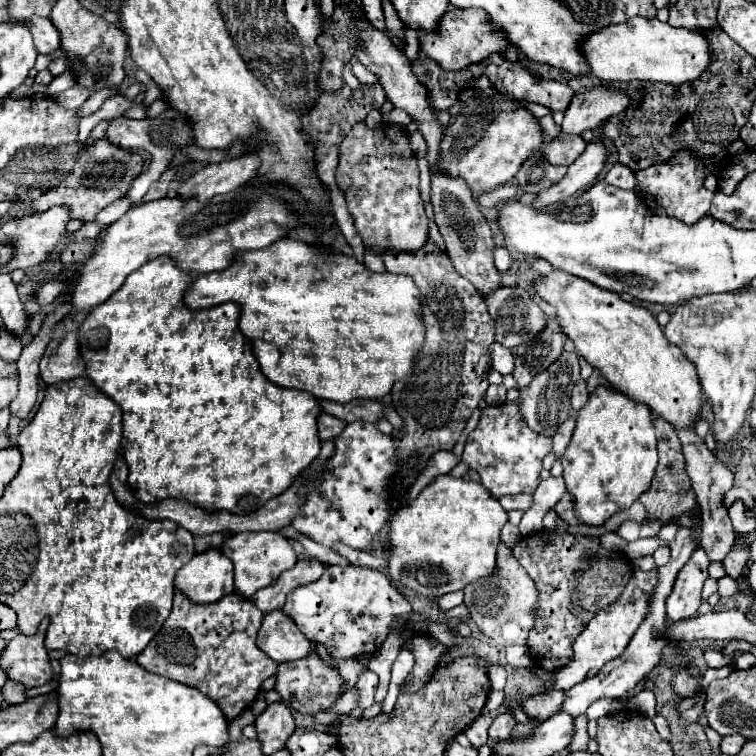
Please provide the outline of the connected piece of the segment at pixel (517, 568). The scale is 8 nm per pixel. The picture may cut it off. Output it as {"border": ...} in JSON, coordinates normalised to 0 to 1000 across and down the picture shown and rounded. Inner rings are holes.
{"border":[[[667,721],[659,724],[659,745],[648,763],[624,769],[614,779],[614,798],[622,806],[622,819],[632,832],[661,856],[696,853],[701,832],[706,829],[712,779],[690,747],[680,739],[677,729]]]}

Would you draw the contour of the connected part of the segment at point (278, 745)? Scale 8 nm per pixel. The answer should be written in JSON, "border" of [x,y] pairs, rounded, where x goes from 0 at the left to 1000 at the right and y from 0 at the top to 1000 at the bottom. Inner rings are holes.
{"border":[[[357,930],[341,948],[339,948],[341,978],[347,980],[347,993],[360,999],[376,991],[378,978],[392,964],[386,938],[378,930]]]}

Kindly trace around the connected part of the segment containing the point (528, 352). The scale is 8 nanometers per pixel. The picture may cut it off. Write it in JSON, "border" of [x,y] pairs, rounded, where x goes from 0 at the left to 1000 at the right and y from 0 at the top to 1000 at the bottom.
{"border":[[[733,419],[725,425],[725,433],[720,435],[720,440],[706,448],[698,456],[688,456],[677,462],[680,470],[680,501],[685,507],[685,512],[696,512],[701,509],[701,504],[717,493],[717,488],[725,488],[728,480],[733,480],[738,475],[738,470],[743,470],[743,464],[749,462],[749,440],[743,440],[743,430],[741,425]]]}

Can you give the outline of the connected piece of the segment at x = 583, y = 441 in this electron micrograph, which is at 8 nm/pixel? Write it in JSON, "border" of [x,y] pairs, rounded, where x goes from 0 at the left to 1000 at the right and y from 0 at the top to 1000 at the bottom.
{"border":[[[788,512],[780,520],[778,533],[765,544],[765,557],[754,581],[749,599],[743,602],[746,634],[751,652],[759,655],[759,676],[770,692],[796,694],[810,679],[833,671],[857,644],[870,615],[868,597],[868,575],[865,575],[865,554],[857,538],[831,528],[815,515]]]}

